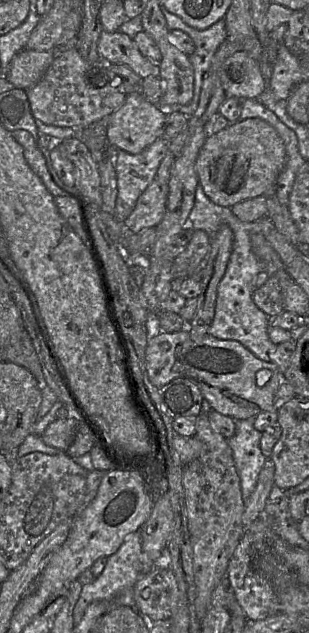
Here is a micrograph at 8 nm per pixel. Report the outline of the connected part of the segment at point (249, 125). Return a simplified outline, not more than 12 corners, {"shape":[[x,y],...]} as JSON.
{"shape":[[260,118],[209,135],[195,171],[213,203],[275,194],[285,145]]}

